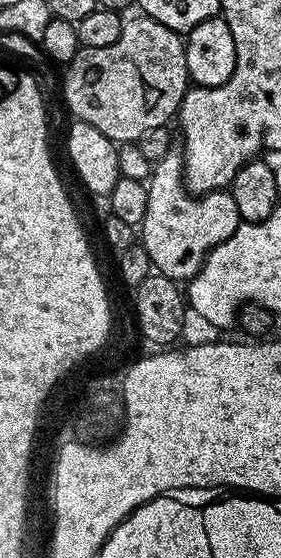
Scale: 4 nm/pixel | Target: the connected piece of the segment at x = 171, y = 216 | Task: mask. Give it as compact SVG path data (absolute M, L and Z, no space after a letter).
M171 149L153 164L147 186L147 213L139 228L140 246L147 249L147 257L156 274L174 281L188 281L199 273L211 249L227 241L227 237L241 227L239 205L235 205L235 197L229 189L194 195L185 186L185 161L177 149Z

